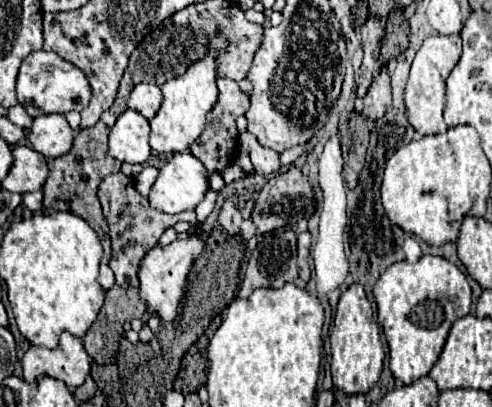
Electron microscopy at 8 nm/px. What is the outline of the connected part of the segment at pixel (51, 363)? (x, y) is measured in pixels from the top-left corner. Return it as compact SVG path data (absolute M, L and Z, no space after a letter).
M62 333L56 349L30 345L22 357L24 379L32 383L40 375L56 377L68 387L76 389L90 373L90 357L82 341L70 333Z

